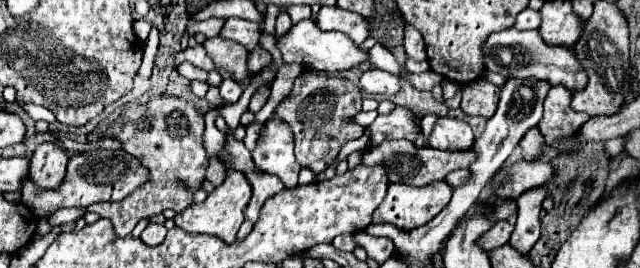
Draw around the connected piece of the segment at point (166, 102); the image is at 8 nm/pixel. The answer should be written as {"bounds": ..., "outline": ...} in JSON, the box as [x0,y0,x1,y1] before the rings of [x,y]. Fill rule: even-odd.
{"bounds":[89,96,207,236],"outline":[[[161,96],[149,100],[147,104],[129,108],[115,120],[107,136],[119,138],[123,142],[123,148],[129,154],[137,156],[143,162],[143,166],[149,168],[151,164],[151,178],[147,184],[129,194],[123,202],[101,202],[89,206],[89,212],[97,212],[101,218],[111,220],[117,236],[129,236],[141,218],[151,218],[167,208],[175,212],[187,208],[193,202],[191,190],[201,188],[201,182],[205,180],[207,154],[201,144],[203,128],[203,114],[191,102],[179,96]],[[189,120],[201,124],[187,124]]]}

